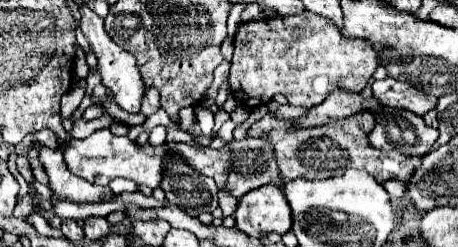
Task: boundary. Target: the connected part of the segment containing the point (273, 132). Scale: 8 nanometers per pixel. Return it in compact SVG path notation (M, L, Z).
M360 111L358 115L336 119L318 127L296 127L292 119L280 119L274 113L266 113L248 129L248 135L260 137L272 145L278 169L288 179L326 179L342 175L346 169L364 169L374 175L378 183L384 183L388 179L408 181L414 171L414 159L400 151L382 151L372 147L368 135L374 127L376 119L370 111Z

